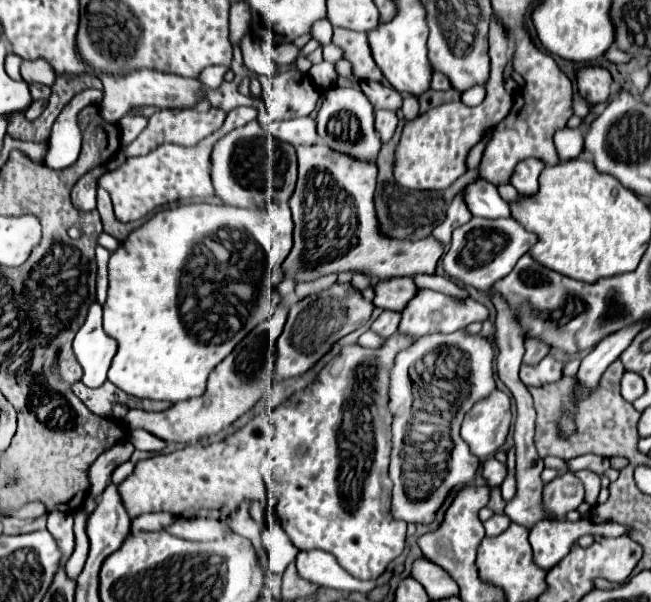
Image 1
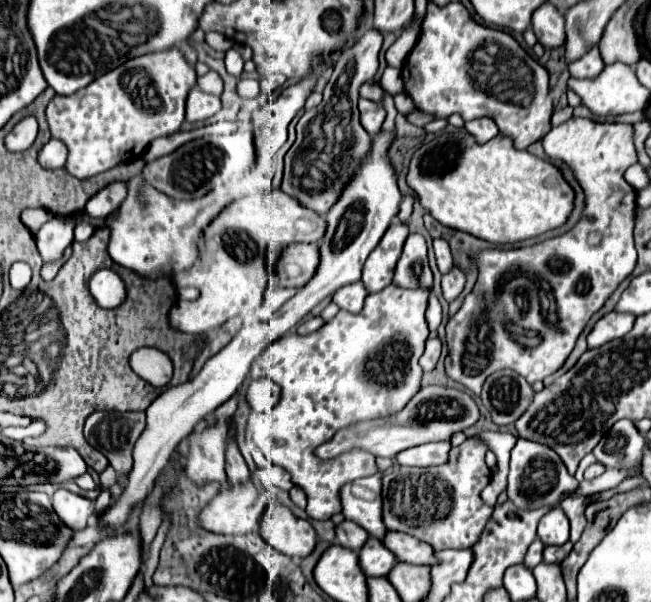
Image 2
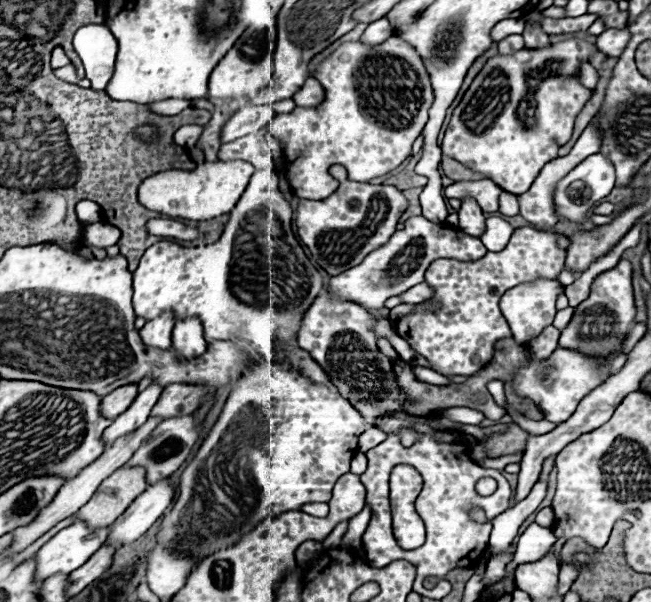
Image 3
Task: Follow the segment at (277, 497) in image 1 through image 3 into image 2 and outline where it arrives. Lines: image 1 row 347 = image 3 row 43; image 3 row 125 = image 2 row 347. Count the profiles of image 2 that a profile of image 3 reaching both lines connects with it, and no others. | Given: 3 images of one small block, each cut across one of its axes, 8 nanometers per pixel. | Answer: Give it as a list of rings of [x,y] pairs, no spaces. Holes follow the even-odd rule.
[[[396,284],[386,286],[376,294],[368,294],[364,310],[360,314],[350,314],[340,310],[330,322],[326,322],[318,332],[308,336],[286,334],[278,342],[272,342],[252,364],[250,378],[258,380],[270,376],[282,390],[280,402],[268,412],[250,411],[246,428],[246,446],[248,447],[257,467],[265,466],[265,460],[274,462],[284,468],[296,486],[300,486],[308,496],[306,514],[312,520],[330,520],[334,514],[342,514],[340,490],[344,484],[354,482],[362,476],[372,476],[378,472],[376,456],[366,450],[352,448],[346,454],[340,454],[330,460],[322,460],[314,454],[314,450],[328,442],[336,432],[364,422],[386,418],[396,414],[410,402],[410,398],[420,390],[422,368],[418,358],[424,352],[428,340],[426,326],[426,308],[428,308],[428,288],[400,288]]]

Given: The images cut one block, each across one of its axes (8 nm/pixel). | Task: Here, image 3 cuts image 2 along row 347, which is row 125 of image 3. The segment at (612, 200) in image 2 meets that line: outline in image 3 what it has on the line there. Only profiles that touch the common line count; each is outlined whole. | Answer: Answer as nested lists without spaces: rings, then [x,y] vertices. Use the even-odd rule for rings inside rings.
[[[570,38],[544,48],[488,58],[452,112],[442,152],[472,172],[484,174],[502,190],[524,194],[542,166],[558,158],[558,148],[572,138],[574,120],[592,96],[592,90],[578,80],[580,64],[596,52],[594,44]]]

